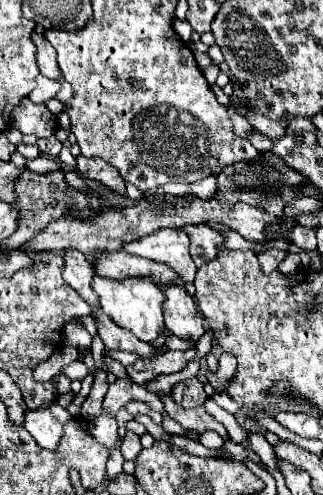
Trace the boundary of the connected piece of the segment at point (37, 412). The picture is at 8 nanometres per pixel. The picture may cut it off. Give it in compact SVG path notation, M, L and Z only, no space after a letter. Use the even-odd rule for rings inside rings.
M56 401L38 407L38 409L26 409L22 427L36 439L36 443L44 449L56 449L56 443L62 435L62 423L68 421L72 415L68 409L60 407Z

